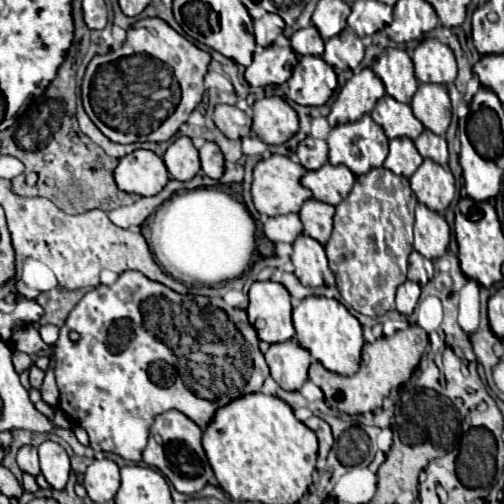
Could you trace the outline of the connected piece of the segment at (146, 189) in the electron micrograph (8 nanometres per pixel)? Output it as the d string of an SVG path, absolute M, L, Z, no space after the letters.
M134 150L120 158L114 178L120 190L140 196L156 196L170 180L162 158L150 150Z

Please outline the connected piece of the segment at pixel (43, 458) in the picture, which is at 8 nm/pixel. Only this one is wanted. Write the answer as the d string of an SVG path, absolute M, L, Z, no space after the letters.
M46 440L38 446L38 456L40 456L40 472L50 484L50 488L64 490L70 476L70 458L66 450L60 444Z

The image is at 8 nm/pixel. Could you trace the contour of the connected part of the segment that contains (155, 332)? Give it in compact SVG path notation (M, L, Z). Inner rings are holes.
M136 270L122 272L120 278L112 286L100 284L94 290L90 290L88 294L84 294L84 298L70 312L66 324L60 328L60 338L58 338L58 342L55 343L54 347L54 374L60 392L58 407L64 411L66 416L70 416L74 420L76 420L76 414L78 414L78 424L88 432L92 448L100 448L102 452L118 454L118 456L122 456L124 460L130 460L130 462L140 462L142 460L142 450L146 446L146 440L148 440L148 434L150 434L150 426L152 426L152 422L154 422L154 418L158 414L176 408L182 414L186 414L190 420L194 420L202 430L206 430L206 426L210 424L210 420L214 418L214 412L218 408L230 404L232 400L236 400L240 396L258 392L262 388L264 380L270 376L266 360L264 360L264 354L258 348L256 330L248 324L246 312L230 312L230 316L228 316L228 312L224 312L224 310L218 308L218 298L176 294L168 286L164 286L160 282L154 282L154 280L146 278L142 272L136 272ZM72 330L80 334L78 342L72 342L68 338L68 332L72 332Z

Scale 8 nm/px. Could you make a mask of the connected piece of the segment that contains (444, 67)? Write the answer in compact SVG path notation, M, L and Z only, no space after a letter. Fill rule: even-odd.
M432 38L422 40L414 54L414 76L418 82L434 82L434 84L452 84L456 80L456 58L452 50Z

